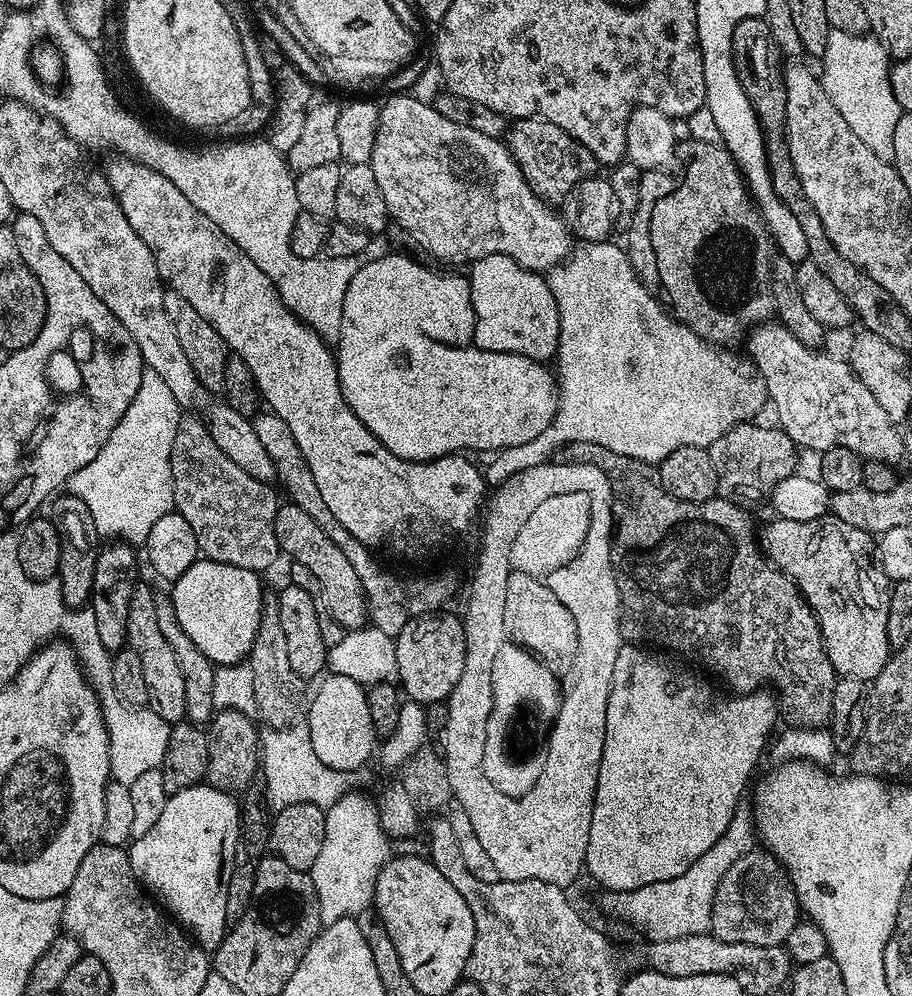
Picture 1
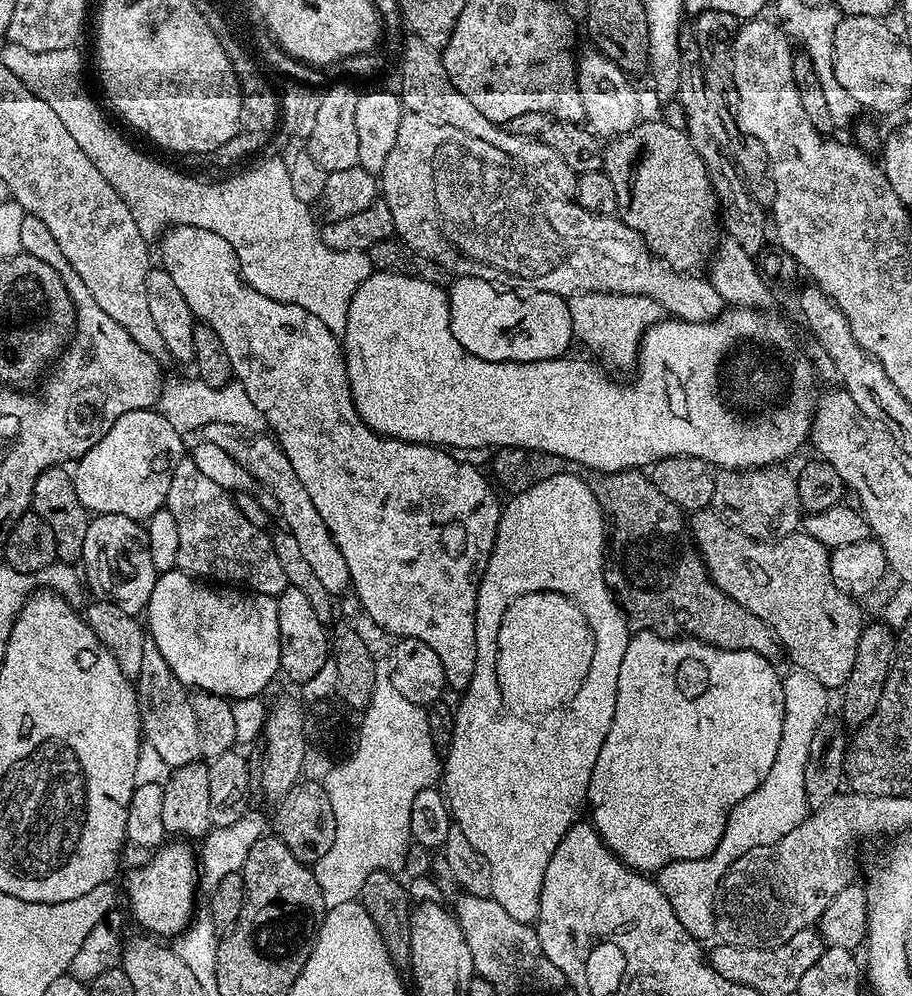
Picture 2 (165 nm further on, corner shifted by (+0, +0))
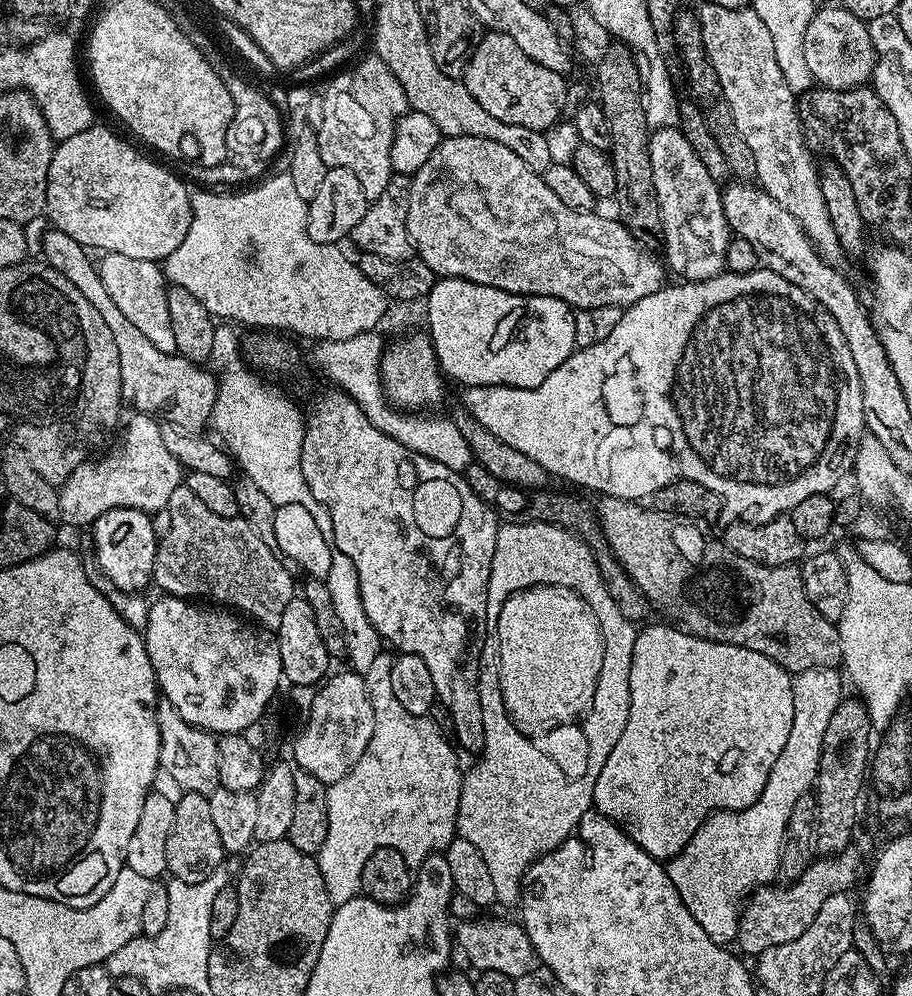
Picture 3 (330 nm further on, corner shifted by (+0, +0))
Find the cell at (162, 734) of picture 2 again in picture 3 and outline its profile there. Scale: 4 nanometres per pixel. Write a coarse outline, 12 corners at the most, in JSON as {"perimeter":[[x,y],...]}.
{"perimeter":[[157,703],[160,768],[181,793],[220,787],[217,737]]}

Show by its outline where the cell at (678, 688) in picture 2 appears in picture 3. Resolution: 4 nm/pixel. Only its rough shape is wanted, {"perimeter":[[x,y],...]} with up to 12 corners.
{"perimeter":[[637,631],[595,811],[667,862],[760,797],[794,676]]}

